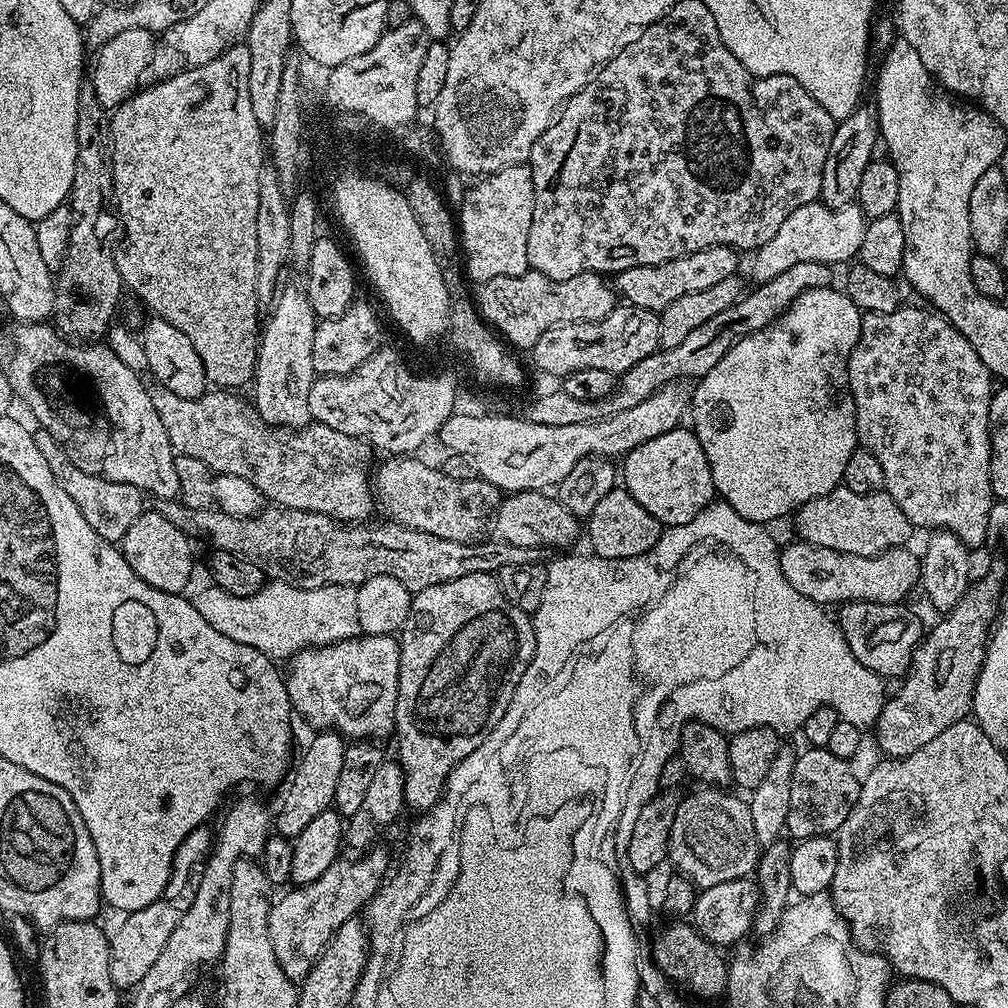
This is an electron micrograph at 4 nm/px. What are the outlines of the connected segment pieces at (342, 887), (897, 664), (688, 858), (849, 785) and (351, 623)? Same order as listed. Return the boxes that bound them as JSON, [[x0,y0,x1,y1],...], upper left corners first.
[[268,846,389,982],[838,600,926,677],[668,786,762,890],[786,747,862,841],[194,580,361,662]]

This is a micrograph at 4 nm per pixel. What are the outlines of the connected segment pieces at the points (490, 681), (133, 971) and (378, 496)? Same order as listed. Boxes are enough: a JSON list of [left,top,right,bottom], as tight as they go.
[[394,573,535,814],[110,898,181,990],[374,454,501,544]]

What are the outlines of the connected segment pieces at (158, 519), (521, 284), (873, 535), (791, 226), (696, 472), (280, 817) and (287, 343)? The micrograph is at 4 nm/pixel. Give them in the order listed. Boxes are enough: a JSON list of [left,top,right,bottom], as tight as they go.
[[122,510,192,594],[478,270,618,350],[795,486,914,556],[739,202,866,282],[622,426,714,526],[274,730,346,838],[256,288,318,430]]

